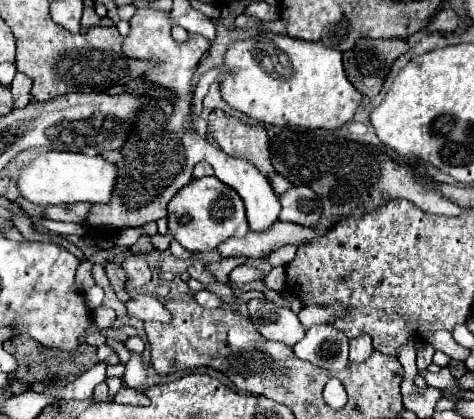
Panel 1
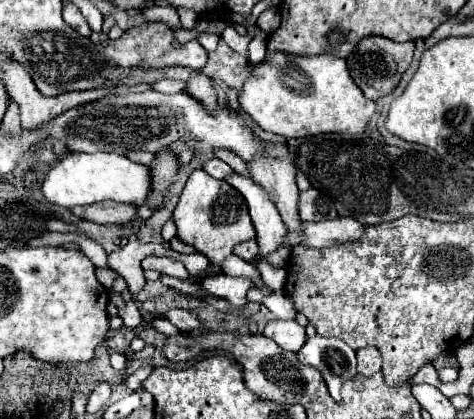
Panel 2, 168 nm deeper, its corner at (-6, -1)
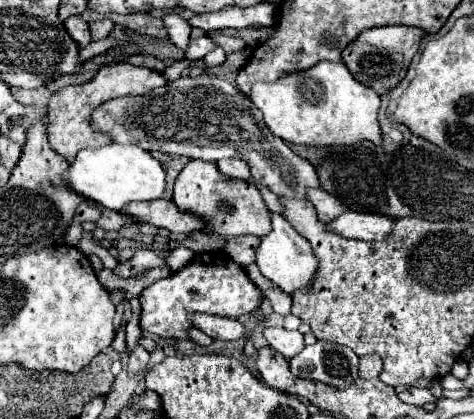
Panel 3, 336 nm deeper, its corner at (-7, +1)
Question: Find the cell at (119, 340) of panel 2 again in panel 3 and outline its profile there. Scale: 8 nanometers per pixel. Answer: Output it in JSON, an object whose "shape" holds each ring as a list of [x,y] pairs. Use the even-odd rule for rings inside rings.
{"shape":[[[137,344],[137,346],[129,352],[129,372],[135,374],[135,372],[139,372],[139,370],[145,370],[147,364],[149,364],[149,352],[147,352],[141,344]]]}

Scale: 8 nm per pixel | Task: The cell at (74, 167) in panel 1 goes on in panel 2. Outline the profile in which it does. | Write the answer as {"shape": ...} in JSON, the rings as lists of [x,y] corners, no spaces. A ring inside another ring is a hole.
{"shape":[[[74,152],[62,156],[62,160],[58,160],[58,164],[50,168],[44,182],[40,184],[40,190],[50,204],[62,208],[88,206],[104,200],[130,202],[142,206],[152,190],[152,176],[148,166],[132,162],[128,156],[118,152],[94,152],[94,154]]]}

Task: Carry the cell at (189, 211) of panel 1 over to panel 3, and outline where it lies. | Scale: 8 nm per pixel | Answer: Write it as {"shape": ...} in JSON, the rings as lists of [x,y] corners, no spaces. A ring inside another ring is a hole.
{"shape":[[[191,160],[175,180],[173,202],[181,212],[195,212],[205,224],[209,234],[217,234],[223,240],[231,240],[235,236],[253,234],[263,238],[271,230],[269,210],[255,186],[249,186],[245,180],[233,180],[219,172],[213,162]]]}

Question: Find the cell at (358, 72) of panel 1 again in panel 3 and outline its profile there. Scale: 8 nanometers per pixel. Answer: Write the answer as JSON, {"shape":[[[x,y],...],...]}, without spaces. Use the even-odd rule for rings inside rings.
{"shape":[[[383,26],[383,28],[371,28],[365,30],[357,40],[353,40],[343,50],[343,62],[353,74],[355,80],[359,80],[363,86],[373,88],[379,96],[393,90],[407,74],[407,68],[419,50],[423,30],[409,28],[409,26]]]}

